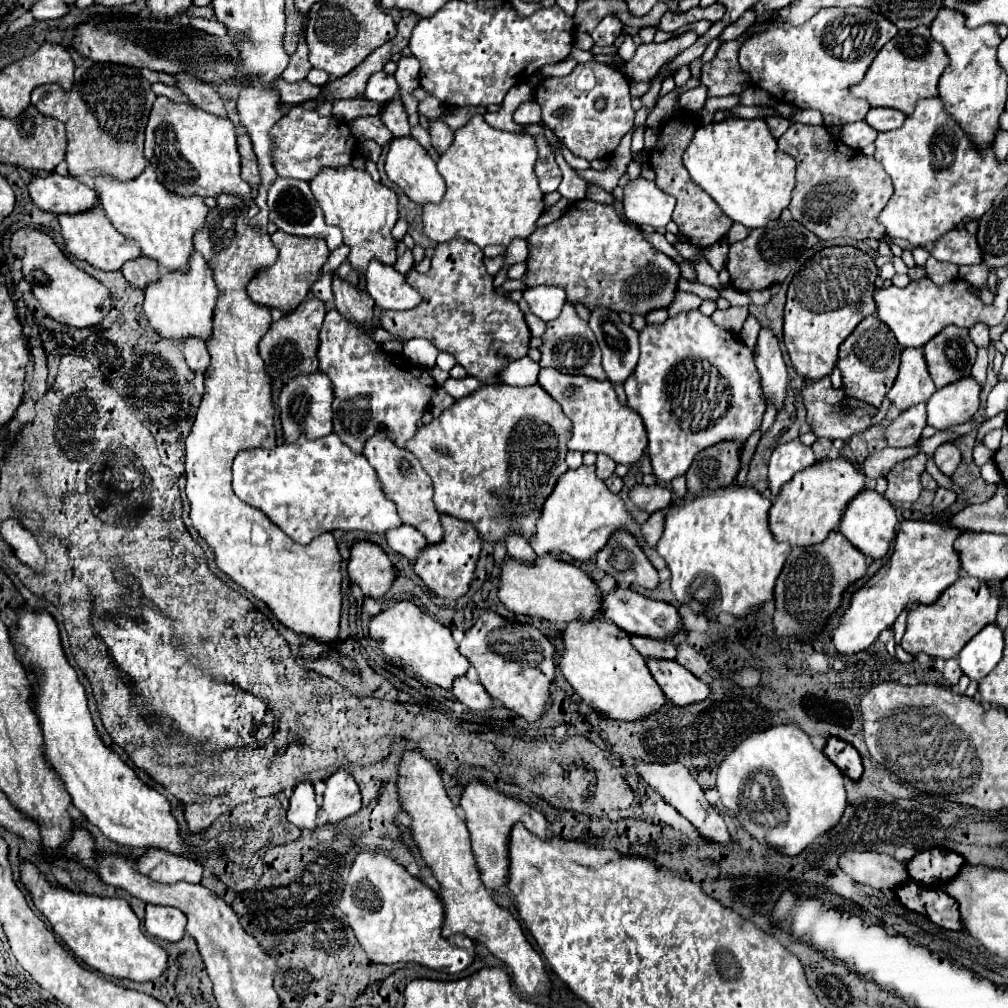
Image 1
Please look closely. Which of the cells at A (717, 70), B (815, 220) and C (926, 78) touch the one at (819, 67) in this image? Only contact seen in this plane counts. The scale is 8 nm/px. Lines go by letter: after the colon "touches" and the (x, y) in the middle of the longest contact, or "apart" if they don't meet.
A: touches (740, 65)
B: touches (830, 128)
C: touches (867, 72)

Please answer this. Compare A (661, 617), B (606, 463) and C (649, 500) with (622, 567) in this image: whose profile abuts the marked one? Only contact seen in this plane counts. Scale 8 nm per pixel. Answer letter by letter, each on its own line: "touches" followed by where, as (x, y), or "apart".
A: touches (624, 587)
B: apart
C: apart

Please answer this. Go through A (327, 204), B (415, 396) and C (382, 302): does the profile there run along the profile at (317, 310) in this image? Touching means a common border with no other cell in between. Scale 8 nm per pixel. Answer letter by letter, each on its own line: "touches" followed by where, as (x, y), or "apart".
A: apart
B: touches (319, 339)
C: apart

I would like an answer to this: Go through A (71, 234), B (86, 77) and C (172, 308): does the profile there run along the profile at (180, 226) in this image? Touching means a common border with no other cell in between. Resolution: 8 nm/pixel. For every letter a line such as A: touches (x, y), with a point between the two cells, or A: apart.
A: touches (120, 231)
B: touches (121, 180)
C: touches (180, 271)

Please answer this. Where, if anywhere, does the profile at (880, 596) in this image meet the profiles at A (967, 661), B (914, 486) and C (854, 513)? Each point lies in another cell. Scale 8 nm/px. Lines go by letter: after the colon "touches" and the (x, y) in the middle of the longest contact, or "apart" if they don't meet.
A: apart
B: apart
C: touches (896, 534)

